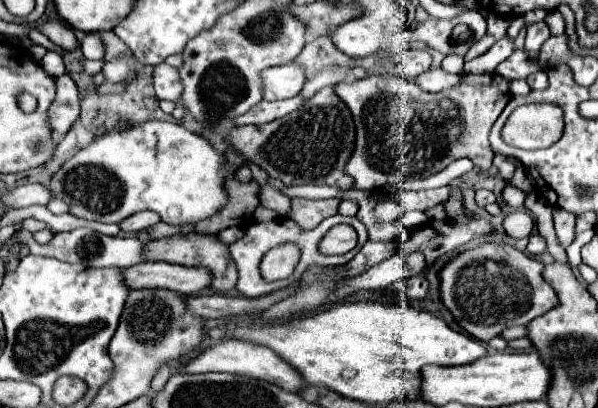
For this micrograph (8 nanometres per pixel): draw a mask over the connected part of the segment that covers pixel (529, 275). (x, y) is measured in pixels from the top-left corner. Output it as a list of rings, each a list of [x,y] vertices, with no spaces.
[[[484,242],[444,264],[438,274],[440,300],[470,336],[488,342],[502,328],[524,326],[556,306],[556,294],[542,280],[542,268],[544,264],[506,242]]]

